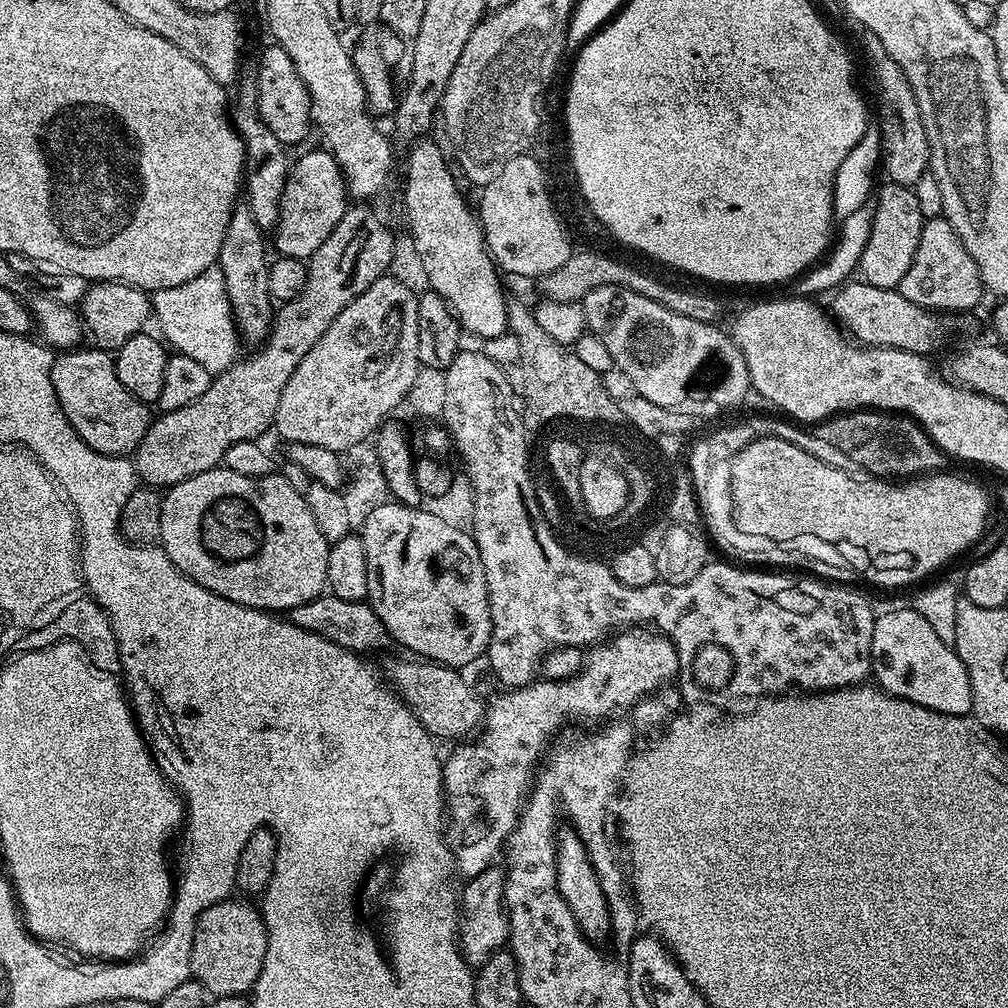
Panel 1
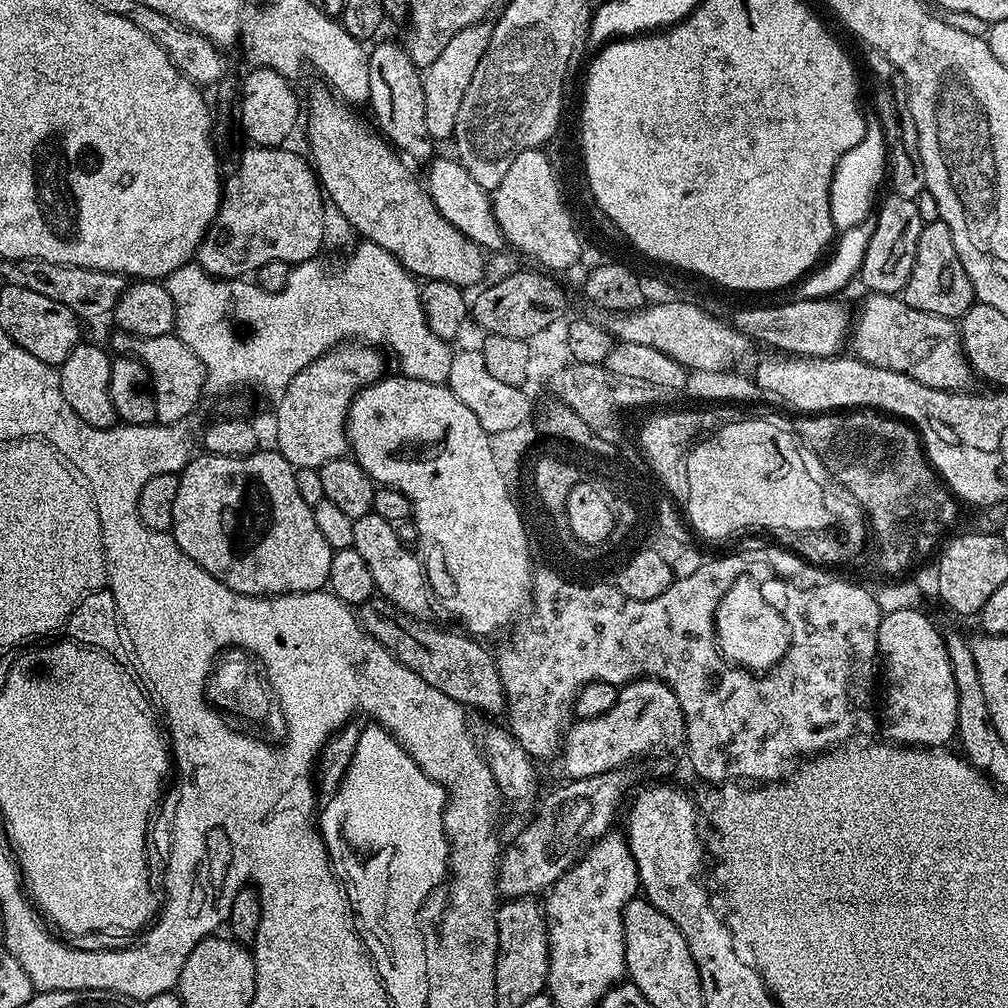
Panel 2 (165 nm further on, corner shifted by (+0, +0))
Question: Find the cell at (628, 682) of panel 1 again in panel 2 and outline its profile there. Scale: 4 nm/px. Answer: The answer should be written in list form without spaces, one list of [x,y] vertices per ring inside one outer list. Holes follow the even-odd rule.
[[[631,680],[617,691],[614,706],[606,710],[598,718],[589,720],[576,720],[564,733],[562,747],[558,753],[560,768],[565,772],[568,780],[581,780],[590,778],[594,774],[612,772],[616,768],[631,765],[639,756],[647,757],[649,754],[664,754],[668,748],[676,748],[685,743],[684,739],[684,715],[682,706],[678,706],[678,698],[674,698],[674,690],[666,686],[661,680]]]

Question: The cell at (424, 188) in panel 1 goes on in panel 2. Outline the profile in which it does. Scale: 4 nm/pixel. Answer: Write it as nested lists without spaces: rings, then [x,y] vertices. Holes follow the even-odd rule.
[[[399,43],[379,44],[375,45],[376,49],[368,52],[370,66],[368,104],[376,115],[375,123],[388,143],[403,153],[409,161],[431,161],[434,156],[432,153],[434,141],[430,130],[426,130],[426,102],[421,69],[417,68],[416,63],[408,57],[407,50]]]

